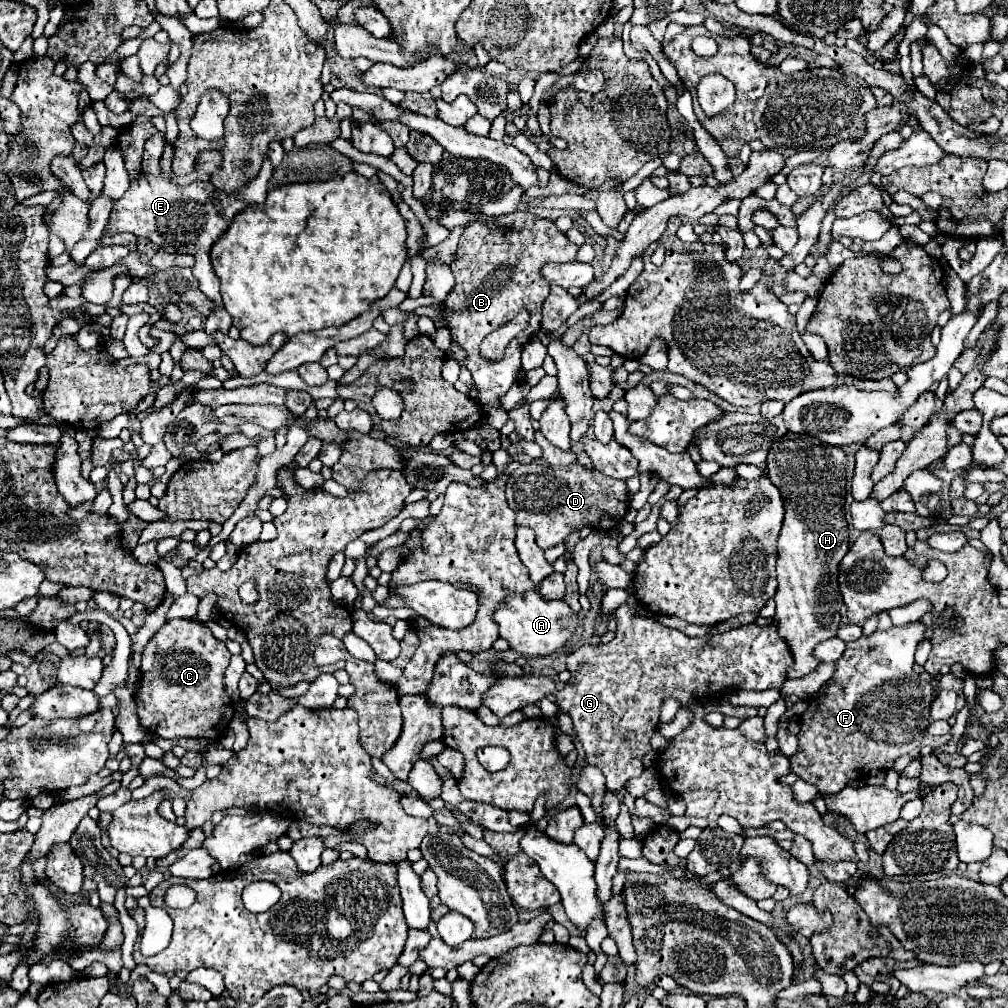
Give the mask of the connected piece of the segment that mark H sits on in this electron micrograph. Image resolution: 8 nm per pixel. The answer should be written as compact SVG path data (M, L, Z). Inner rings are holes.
M784 434L774 442L770 448L770 454L766 458L766 476L774 486L778 486L782 500L784 500L784 522L782 530L778 536L778 562L776 562L776 572L778 572L778 590L776 590L776 614L774 618L756 618L758 626L776 626L778 634L786 640L790 646L794 664L786 672L786 678L802 678L810 672L814 672L820 664L820 660L814 656L814 648L828 640L834 638L838 628L840 628L840 612L844 602L838 590L838 564L844 558L844 554L850 548L848 542L848 524L844 518L844 498L846 498L846 456L842 448L830 446L820 442L818 438L810 438L808 434Z

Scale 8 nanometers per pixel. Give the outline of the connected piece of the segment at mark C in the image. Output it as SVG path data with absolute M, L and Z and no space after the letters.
M196 618L190 620L168 620L146 644L142 652L139 687L134 694L140 724L152 732L152 736L168 738L184 736L184 738L206 738L208 742L216 742L226 732L232 716L234 706L224 688L224 672L228 668L232 654L228 652L226 644L216 640L210 628Z

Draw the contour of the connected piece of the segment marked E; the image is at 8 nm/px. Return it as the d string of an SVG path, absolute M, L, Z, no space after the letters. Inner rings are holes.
M166 144L164 154L160 158L160 176L142 176L140 182L132 182L128 192L114 202L110 214L110 230L114 232L132 232L134 236L144 236L150 242L158 244L166 252L188 252L194 256L194 276L200 282L200 290L216 304L222 306L222 298L218 292L218 276L214 274L210 262L212 244L218 242L234 216L252 204L262 204L268 194L268 180L272 176L272 164L266 160L256 178L248 180L246 186L238 188L234 194L226 194L218 190L210 182L192 182L188 186L178 186L172 182L172 158L174 146Z

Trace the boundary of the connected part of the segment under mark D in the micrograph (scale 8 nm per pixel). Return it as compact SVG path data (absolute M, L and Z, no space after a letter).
M578 462L570 466L544 468L544 472L542 472L542 466L520 464L520 468L516 468L506 482L506 500L508 500L508 506L516 512L516 524L532 528L536 532L536 544L544 550L564 542L570 536L570 530L582 530L584 526L590 526L592 530L608 532L624 520L630 508L630 494L624 480L604 476L596 468L584 468Z

